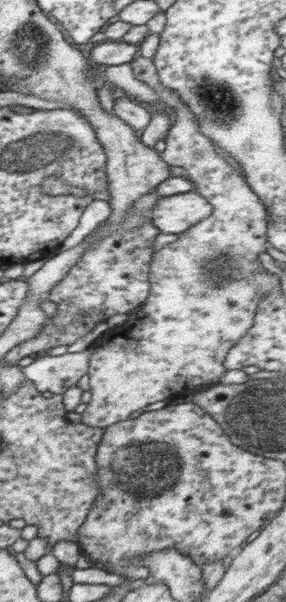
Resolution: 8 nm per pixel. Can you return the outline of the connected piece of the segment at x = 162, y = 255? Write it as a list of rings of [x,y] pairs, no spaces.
[[[139,54],[134,58],[131,66],[134,77],[136,77],[138,81],[142,81],[142,83],[153,88],[165,102],[169,103],[169,106],[172,106],[175,109],[175,119],[168,134],[165,136],[166,148],[159,154],[161,159],[164,162],[167,162],[169,166],[181,166],[184,168],[186,176],[196,185],[197,192],[206,200],[209,200],[209,204],[213,207],[213,210],[212,215],[210,215],[208,219],[201,220],[198,224],[195,224],[188,230],[180,233],[179,239],[166,246],[166,248],[161,248],[154,252],[153,270],[149,277],[150,290],[147,299],[137,310],[128,313],[127,321],[124,324],[114,327],[113,330],[109,330],[88,348],[93,352],[89,358],[89,369],[87,372],[87,374],[89,374],[89,391],[91,392],[92,400],[90,400],[88,408],[86,408],[81,415],[83,424],[96,429],[106,429],[108,426],[112,426],[112,424],[129,420],[134,412],[144,409],[144,407],[154,404],[155,402],[169,401],[178,396],[191,393],[196,388],[220,383],[220,377],[228,371],[223,365],[228,351],[248,332],[248,329],[253,325],[258,304],[260,304],[262,300],[265,300],[266,294],[261,294],[261,292],[257,290],[257,286],[251,284],[247,278],[254,273],[269,273],[258,265],[257,259],[258,255],[266,250],[266,246],[268,246],[269,243],[266,234],[268,226],[268,213],[266,213],[266,207],[262,205],[258,195],[250,188],[250,186],[248,186],[245,178],[242,177],[242,175],[240,175],[228,161],[220,157],[220,155],[214,151],[213,144],[211,143],[212,140],[200,130],[198,124],[193,123],[192,120],[195,118],[195,114],[186,106],[186,103],[173,90],[166,88],[160,83],[153,60],[150,58],[143,58],[143,56]]]

